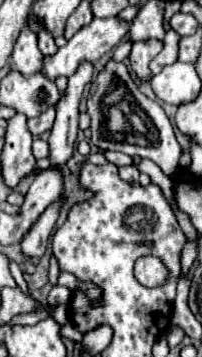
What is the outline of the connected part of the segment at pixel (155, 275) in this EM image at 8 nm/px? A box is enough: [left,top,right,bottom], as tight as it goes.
[135,256,169,288]

